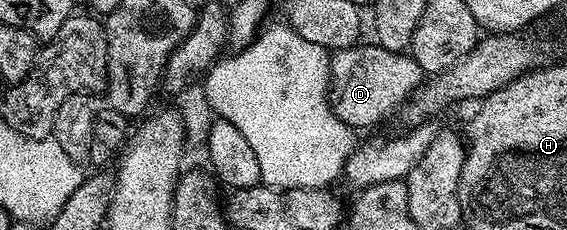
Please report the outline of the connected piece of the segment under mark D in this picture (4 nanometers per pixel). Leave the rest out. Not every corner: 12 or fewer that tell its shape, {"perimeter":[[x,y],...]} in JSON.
{"perimeter":[[357,44],[331,55],[347,126],[376,126],[426,75],[407,53]]}

